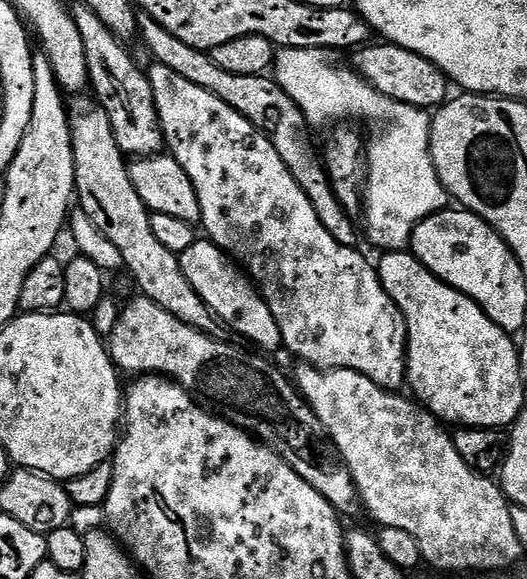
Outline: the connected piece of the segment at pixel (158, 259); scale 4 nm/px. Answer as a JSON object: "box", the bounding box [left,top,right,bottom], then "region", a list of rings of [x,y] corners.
{"box":[68,97,220,336],"region":[[[78,97],[68,105],[77,206],[92,221],[92,225],[96,225],[96,229],[100,229],[100,233],[104,233],[104,237],[108,237],[108,241],[120,249],[123,268],[127,272],[130,270],[135,285],[142,289],[141,294],[145,298],[156,301],[160,309],[172,313],[172,317],[184,325],[203,331],[206,335],[217,336],[220,323],[214,312],[204,305],[196,289],[192,289],[184,277],[178,256],[164,249],[164,245],[160,245],[152,233],[151,212],[146,210],[144,201],[140,201],[136,185],[132,185],[128,159],[123,155],[120,145],[116,145],[108,113],[98,102],[87,99]]]}

